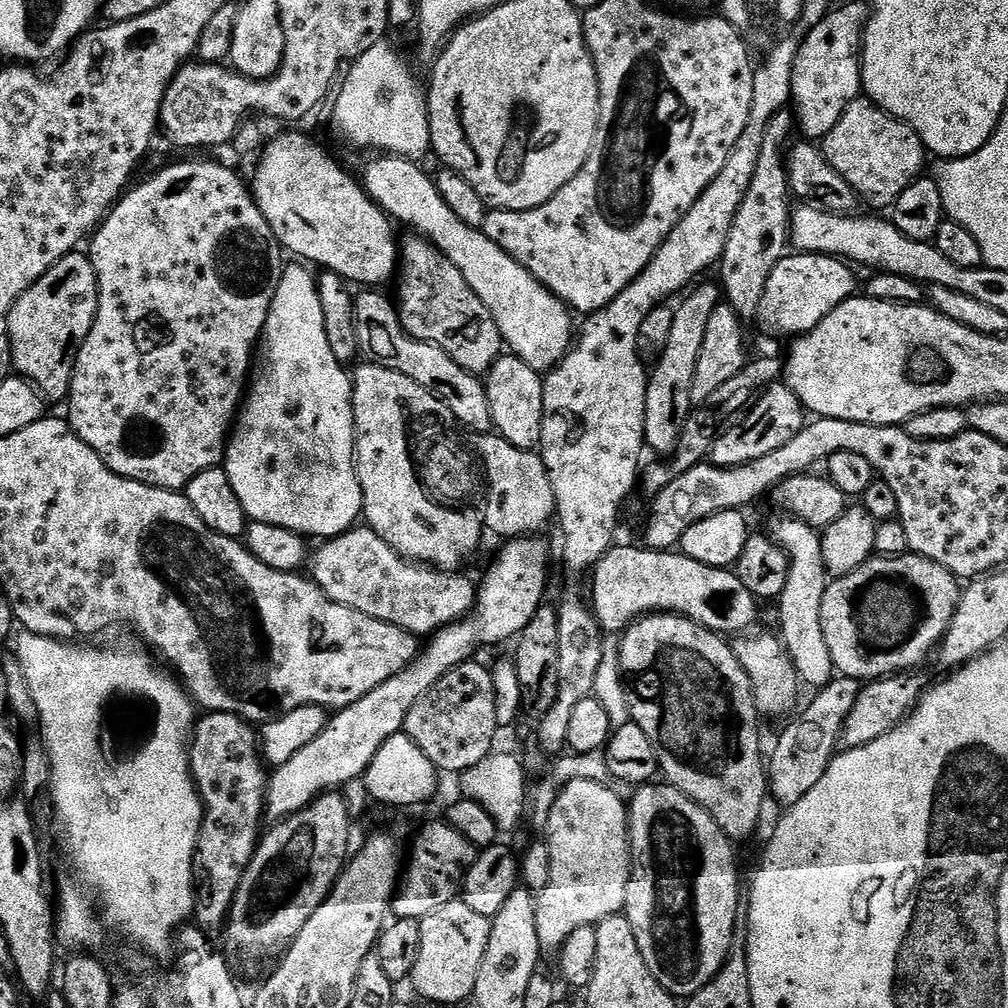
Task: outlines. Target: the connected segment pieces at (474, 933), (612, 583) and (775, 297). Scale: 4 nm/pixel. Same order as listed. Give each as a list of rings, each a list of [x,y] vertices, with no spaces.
[[[463,899],[451,900],[446,906],[434,910],[427,918],[420,921],[422,930],[422,946],[418,946],[418,962],[414,962],[414,970],[410,984],[424,1000],[434,1000],[438,1004],[460,1004],[472,996],[474,986],[478,982],[478,966],[482,966],[482,954],[486,954],[486,942],[490,942],[492,922],[489,917],[470,910]]]
[[[613,546],[591,569],[590,607],[605,633],[623,633],[642,616],[675,612],[712,632],[744,634],[756,620],[758,601],[742,586],[735,571],[711,568],[679,550],[655,552],[647,546],[619,548]]]
[[[793,253],[785,255],[771,271],[758,302],[755,327],[770,338],[795,338],[818,326],[842,302],[851,299],[857,291],[855,272],[839,257]]]

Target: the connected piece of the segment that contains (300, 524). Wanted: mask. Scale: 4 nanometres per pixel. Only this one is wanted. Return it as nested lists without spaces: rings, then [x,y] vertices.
[[[292,262],[280,273],[280,281],[274,294],[274,302],[270,306],[270,314],[266,318],[266,326],[262,337],[262,352],[264,348],[264,361],[255,369],[250,383],[246,388],[246,399],[239,409],[234,420],[234,427],[226,441],[226,451],[222,461],[224,473],[230,478],[230,486],[234,486],[234,494],[238,494],[238,502],[242,502],[244,512],[257,524],[273,524],[285,528],[305,538],[320,536],[331,538],[341,536],[361,519],[364,511],[362,486],[356,477],[356,423],[352,413],[352,381],[345,365],[330,354],[330,345],[326,343],[326,326],[322,322],[322,302],[318,298],[318,280],[315,275],[307,272],[309,269],[303,263]]]

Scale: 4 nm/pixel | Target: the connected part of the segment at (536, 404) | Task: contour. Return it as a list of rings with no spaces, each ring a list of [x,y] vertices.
[[[502,354],[486,373],[486,387],[490,398],[492,427],[510,446],[529,450],[540,443],[544,417],[544,376],[535,372],[522,358]]]

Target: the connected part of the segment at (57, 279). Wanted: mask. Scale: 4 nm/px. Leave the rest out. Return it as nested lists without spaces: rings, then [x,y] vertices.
[[[83,251],[62,257],[49,272],[42,274],[6,314],[6,335],[12,347],[12,367],[31,380],[45,401],[67,401],[80,348],[86,342],[98,314],[98,282],[94,266]]]

